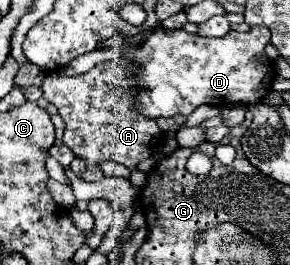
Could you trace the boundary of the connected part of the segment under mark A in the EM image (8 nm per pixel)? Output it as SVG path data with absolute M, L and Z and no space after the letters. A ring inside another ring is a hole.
M110 60L94 66L92 70L80 76L48 74L42 82L44 98L58 108L58 114L66 122L64 144L76 156L86 160L86 172L82 178L88 182L96 182L104 178L104 172L98 168L98 164L107 160L120 162L128 170L134 170L140 160L150 158L150 154L162 140L162 130L158 128L156 120L144 118L136 114L136 110L132 110L130 90L136 88L138 84L130 82L130 74L132 74L130 62ZM116 88L124 90L122 98L108 98L108 94L112 94ZM104 124L108 124L108 130L102 130Z

